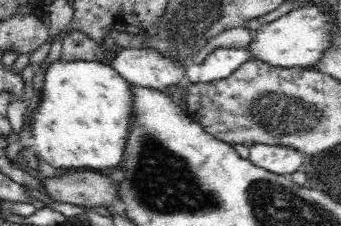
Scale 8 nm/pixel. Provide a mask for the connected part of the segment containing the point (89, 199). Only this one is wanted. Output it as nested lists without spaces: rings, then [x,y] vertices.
[[[67,171],[66,173],[60,175],[60,177],[56,176],[52,178],[39,179],[43,180],[44,187],[46,187],[48,195],[53,200],[61,203],[73,203],[73,205],[84,205],[87,208],[94,208],[115,205],[115,201],[119,200],[117,184],[115,184],[115,182],[111,182],[107,176],[103,176],[97,171]]]

